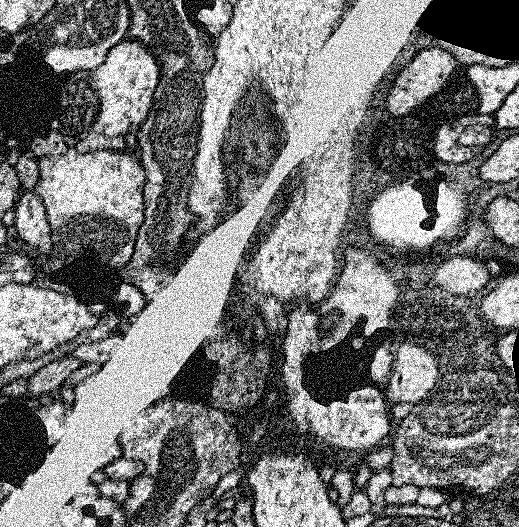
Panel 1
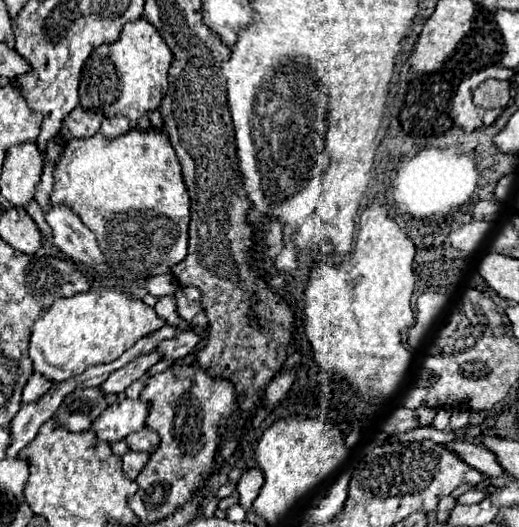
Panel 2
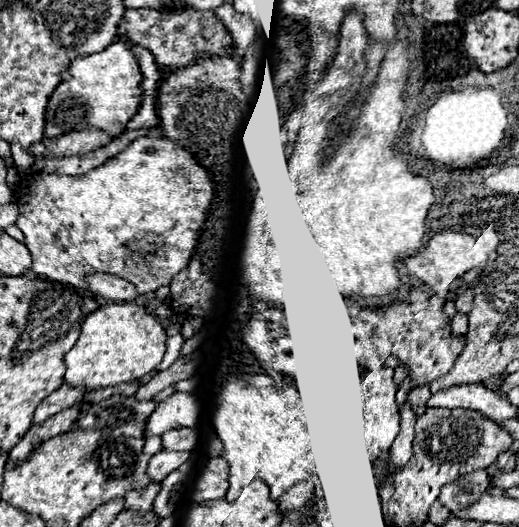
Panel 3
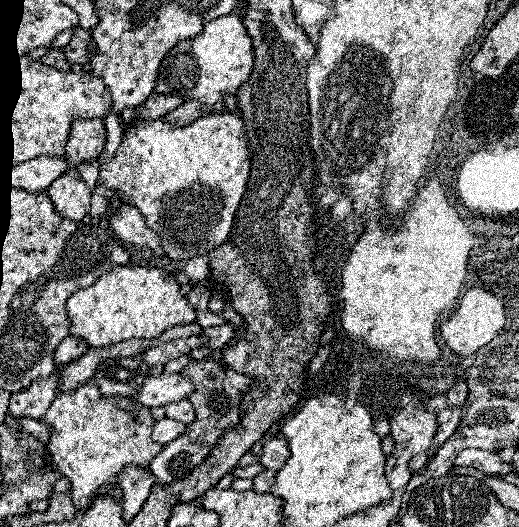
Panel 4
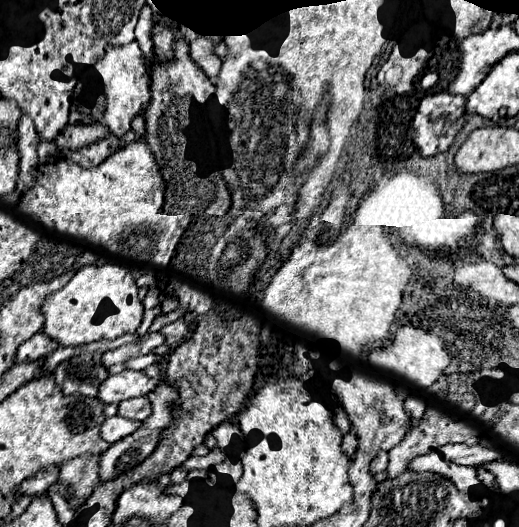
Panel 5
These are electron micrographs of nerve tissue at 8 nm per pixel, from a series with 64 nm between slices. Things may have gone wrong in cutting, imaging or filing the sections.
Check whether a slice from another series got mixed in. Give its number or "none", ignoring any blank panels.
none

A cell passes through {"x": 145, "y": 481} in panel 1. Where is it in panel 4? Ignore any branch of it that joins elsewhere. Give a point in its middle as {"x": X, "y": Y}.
{"x": 219, "y": 391}

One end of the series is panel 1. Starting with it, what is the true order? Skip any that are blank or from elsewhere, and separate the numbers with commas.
1, 2, 4, 5, 3

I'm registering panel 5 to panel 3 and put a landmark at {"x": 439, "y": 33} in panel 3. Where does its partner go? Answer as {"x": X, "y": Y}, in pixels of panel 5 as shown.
{"x": 400, "y": 107}

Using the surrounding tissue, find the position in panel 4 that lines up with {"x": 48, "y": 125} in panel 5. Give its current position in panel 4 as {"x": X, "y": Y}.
{"x": 132, "y": 91}

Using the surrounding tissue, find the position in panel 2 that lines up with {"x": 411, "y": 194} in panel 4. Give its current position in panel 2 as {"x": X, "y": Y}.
{"x": 353, "y": 206}

